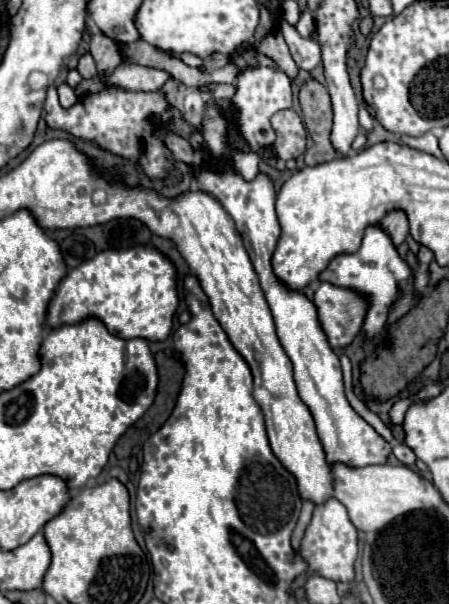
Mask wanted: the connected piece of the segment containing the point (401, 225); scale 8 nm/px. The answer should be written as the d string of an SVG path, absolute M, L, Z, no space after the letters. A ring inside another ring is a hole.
M392 209L382 221L380 221L382 229L386 229L394 241L394 245L400 245L406 235L408 235L408 217L406 213L402 213L402 209Z

